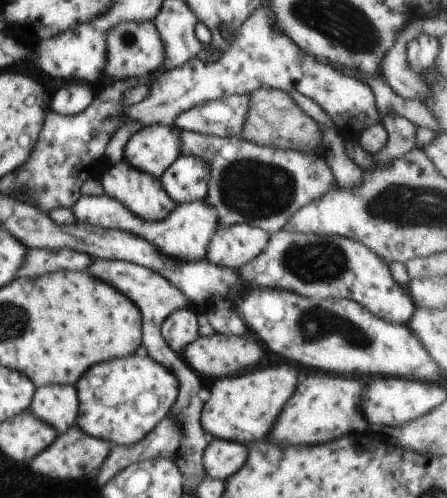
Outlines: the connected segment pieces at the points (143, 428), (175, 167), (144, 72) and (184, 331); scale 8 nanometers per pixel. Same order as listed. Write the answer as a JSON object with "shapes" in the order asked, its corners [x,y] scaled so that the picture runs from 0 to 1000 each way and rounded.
{"shapes":[[[[286,715],[206,735],[168,771],[177,823],[168,853],[197,876],[264,896],[295,896],[376,835],[398,799],[398,759],[333,715]]],[[[403,311],[358,353],[371,390],[398,410],[459,402],[470,333],[452,317]]],[[[268,44],[251,52],[237,72],[233,157],[237,163],[322,157],[362,137],[367,112],[367,88],[342,44]]],[[[407,616],[362,649],[362,679],[391,709],[407,707],[416,691],[443,679],[443,657],[450,651],[452,639],[430,627],[425,616]]]]}

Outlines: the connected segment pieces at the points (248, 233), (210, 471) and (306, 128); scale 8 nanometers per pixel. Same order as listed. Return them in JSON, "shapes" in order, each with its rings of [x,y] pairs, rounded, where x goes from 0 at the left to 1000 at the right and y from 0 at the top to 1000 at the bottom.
{"shapes":[[[[562,450],[492,454],[470,480],[459,522],[532,544],[595,502],[600,480],[602,468]]],[[[470,882],[454,912],[454,936],[461,954],[483,964],[506,966],[515,952],[532,948],[550,928],[555,904],[537,888]]],[[[577,177],[559,193],[559,221],[546,257],[532,271],[546,281],[606,293],[622,301],[660,301],[673,307],[714,307],[720,301],[720,261],[716,251],[676,221],[640,181]]]]}

